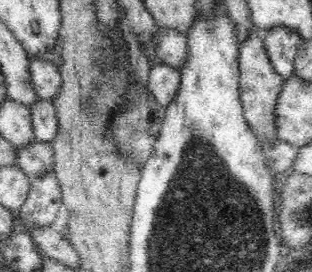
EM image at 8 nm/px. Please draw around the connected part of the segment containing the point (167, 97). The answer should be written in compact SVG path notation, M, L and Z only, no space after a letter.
M164 63L153 64L147 87L159 104L167 107L169 102L177 96L179 84L181 84L179 71Z

